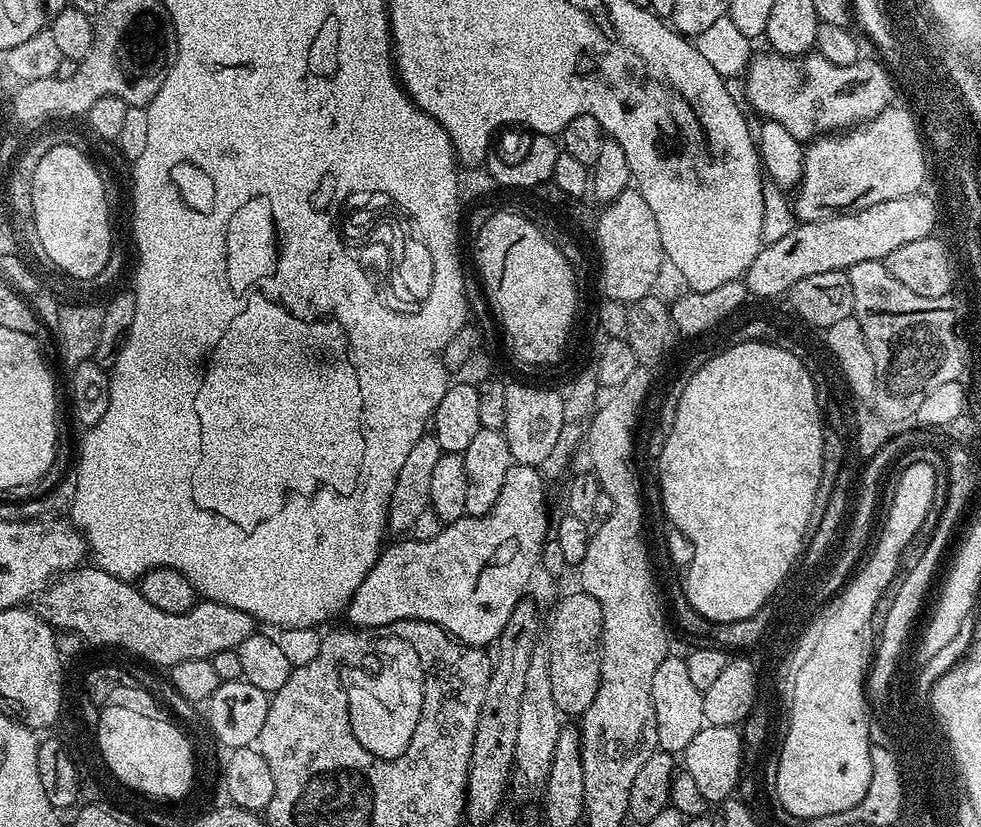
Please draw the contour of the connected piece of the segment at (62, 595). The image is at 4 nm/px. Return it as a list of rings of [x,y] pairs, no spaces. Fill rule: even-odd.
[[[89,566],[85,572],[80,571],[73,570],[49,583],[35,601],[36,615],[51,624],[53,629],[77,632],[81,641],[87,643],[89,640],[92,644],[109,644],[112,648],[125,648],[126,651],[133,652],[152,664],[161,664],[164,670],[171,670],[178,662],[207,660],[222,650],[237,649],[242,642],[246,642],[246,638],[254,635],[258,628],[257,621],[253,620],[250,614],[207,598],[197,602],[186,614],[166,614],[158,610],[158,606],[150,606],[150,602],[142,598],[139,587],[132,585],[131,588],[126,582],[127,579],[111,576],[109,572],[103,572],[95,566]]]

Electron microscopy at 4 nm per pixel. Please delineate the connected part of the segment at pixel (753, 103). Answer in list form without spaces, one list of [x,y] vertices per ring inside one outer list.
[[[765,50],[761,56],[753,55],[746,67],[748,73],[742,76],[743,99],[760,118],[777,120],[801,142],[875,120],[890,107],[888,80],[872,58],[861,58],[850,65],[835,65],[819,54],[782,56]]]

